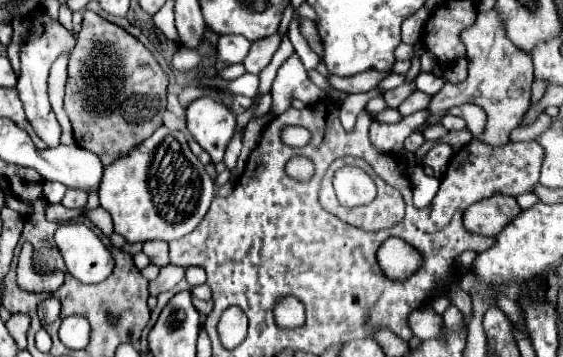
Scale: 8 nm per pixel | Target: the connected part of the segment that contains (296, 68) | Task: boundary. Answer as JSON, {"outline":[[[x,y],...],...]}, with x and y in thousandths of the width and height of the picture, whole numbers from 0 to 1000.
{"outline":[[[524,146],[496,190],[481,263],[485,263],[485,291],[478,308],[481,325],[492,325],[506,303],[513,303],[513,269],[531,269],[531,280],[542,291],[552,291],[552,286],[560,291],[581,275],[581,263],[549,224],[542,185]]]}

